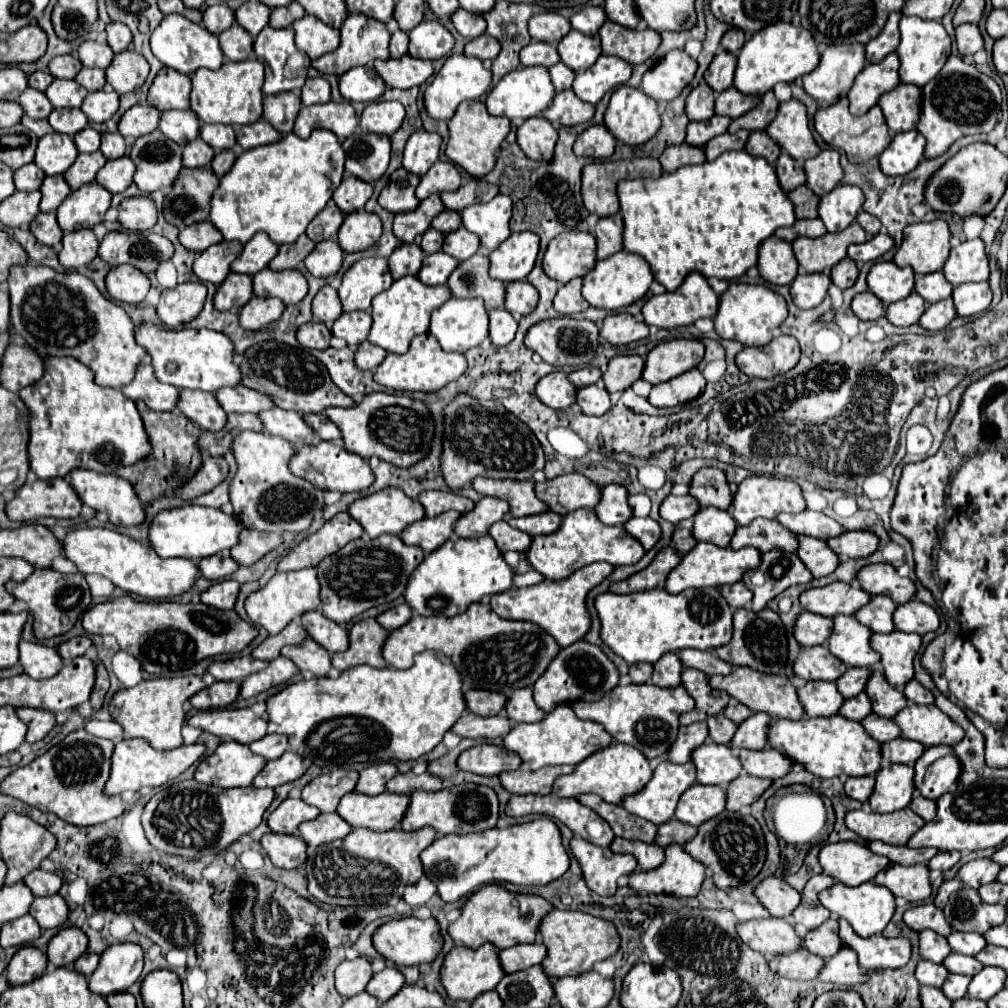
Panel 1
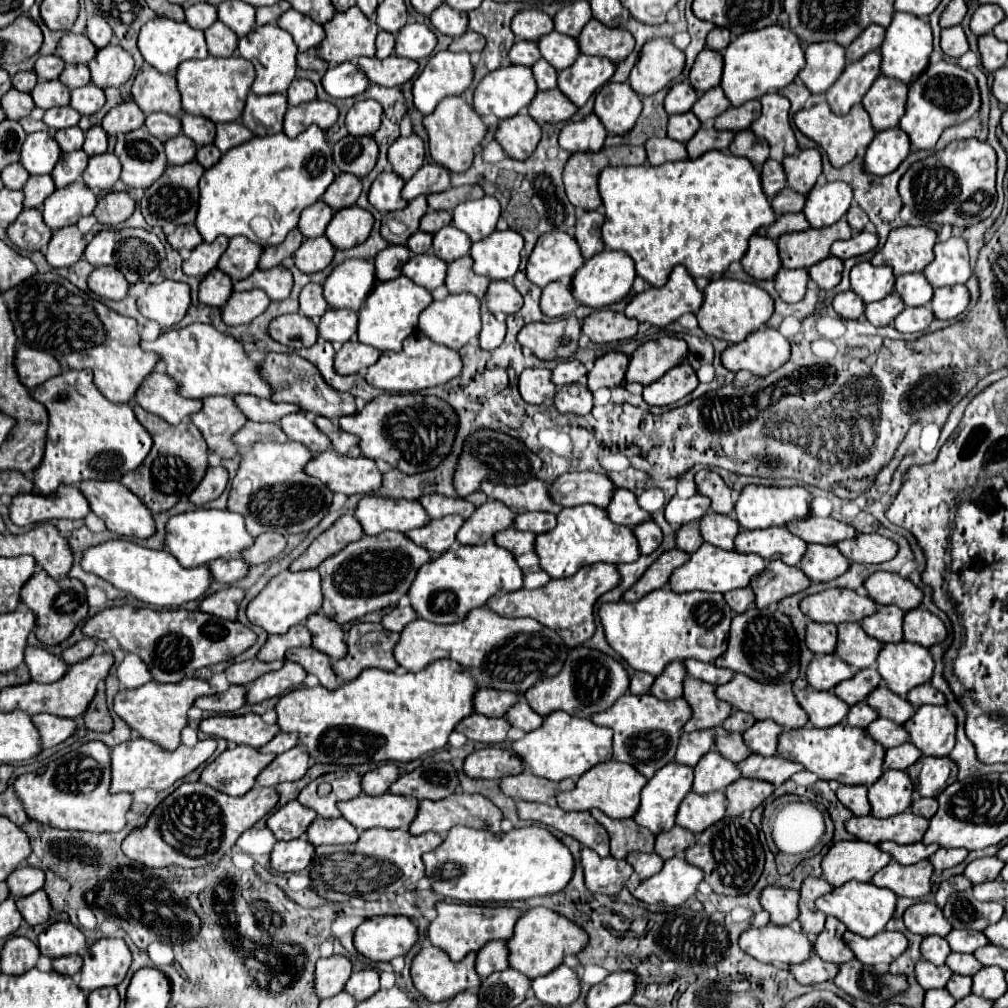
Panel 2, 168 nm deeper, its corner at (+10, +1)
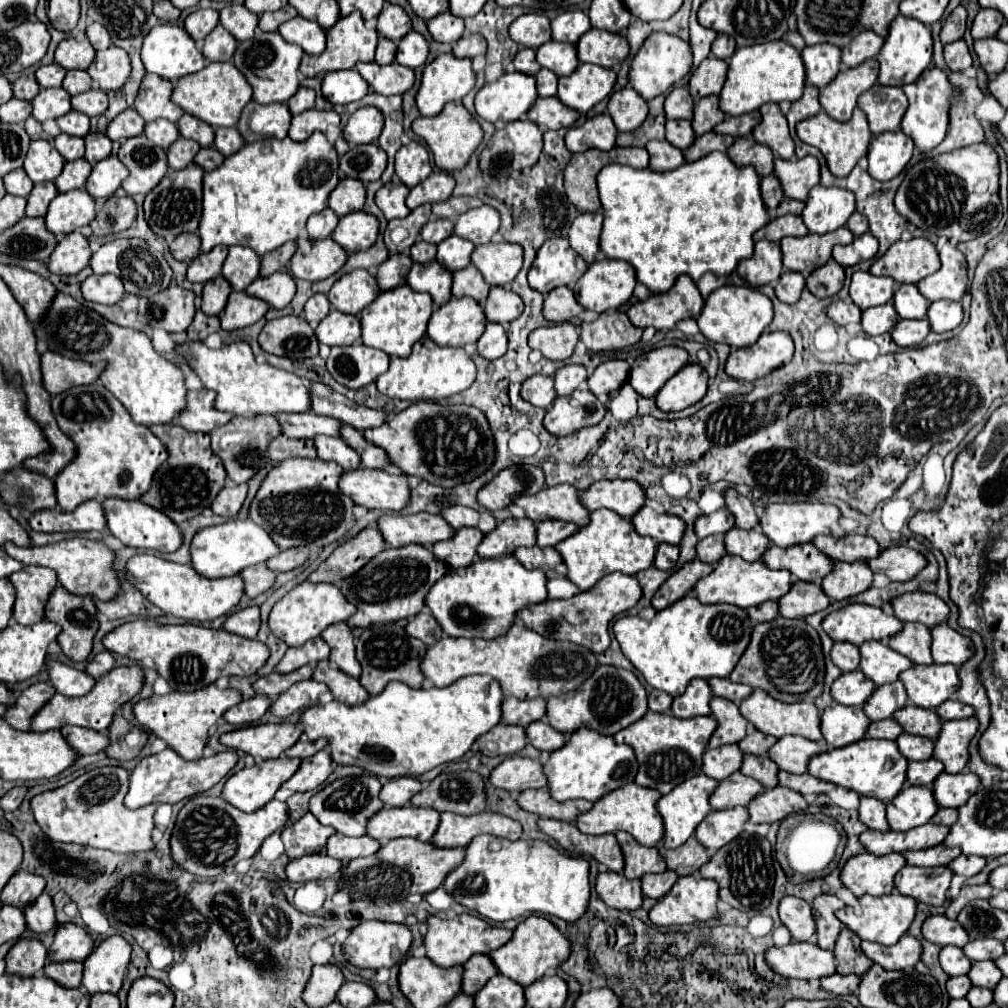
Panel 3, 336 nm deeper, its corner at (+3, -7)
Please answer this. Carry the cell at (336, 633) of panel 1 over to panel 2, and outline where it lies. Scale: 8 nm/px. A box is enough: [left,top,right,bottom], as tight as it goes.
[306,613,348,659]

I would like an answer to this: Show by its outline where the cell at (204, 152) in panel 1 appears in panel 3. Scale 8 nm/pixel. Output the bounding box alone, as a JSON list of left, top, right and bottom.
[167,137,199,169]

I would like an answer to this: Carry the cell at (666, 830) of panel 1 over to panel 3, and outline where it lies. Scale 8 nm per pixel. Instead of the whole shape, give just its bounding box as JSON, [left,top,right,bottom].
[661,837,709,875]

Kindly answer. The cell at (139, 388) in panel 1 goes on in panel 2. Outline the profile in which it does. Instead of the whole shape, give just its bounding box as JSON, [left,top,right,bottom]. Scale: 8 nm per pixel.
[134,371,202,425]

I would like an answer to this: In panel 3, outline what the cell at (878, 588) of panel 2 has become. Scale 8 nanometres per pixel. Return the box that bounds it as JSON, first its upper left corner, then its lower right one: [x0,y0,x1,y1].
[893,593,949,627]

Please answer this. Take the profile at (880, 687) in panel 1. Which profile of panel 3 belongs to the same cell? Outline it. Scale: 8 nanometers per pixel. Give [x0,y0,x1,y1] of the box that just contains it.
[893,705,941,741]

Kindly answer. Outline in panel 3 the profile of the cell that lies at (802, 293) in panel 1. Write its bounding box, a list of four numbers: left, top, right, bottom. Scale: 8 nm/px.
[775,271,805,303]

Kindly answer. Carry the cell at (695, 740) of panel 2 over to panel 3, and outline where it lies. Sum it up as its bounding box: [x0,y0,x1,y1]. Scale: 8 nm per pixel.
[703,745,743,781]

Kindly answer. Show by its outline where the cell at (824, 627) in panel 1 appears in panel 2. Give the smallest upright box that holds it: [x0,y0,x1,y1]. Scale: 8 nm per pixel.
[804,621,836,655]

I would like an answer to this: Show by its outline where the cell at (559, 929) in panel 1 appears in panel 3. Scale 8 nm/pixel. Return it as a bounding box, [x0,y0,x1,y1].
[489,915,569,987]

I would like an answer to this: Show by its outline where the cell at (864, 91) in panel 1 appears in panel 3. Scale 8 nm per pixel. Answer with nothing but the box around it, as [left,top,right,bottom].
[819,59,877,121]

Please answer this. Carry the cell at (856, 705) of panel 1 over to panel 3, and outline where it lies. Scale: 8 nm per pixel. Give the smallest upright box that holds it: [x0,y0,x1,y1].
[869,719,903,739]

